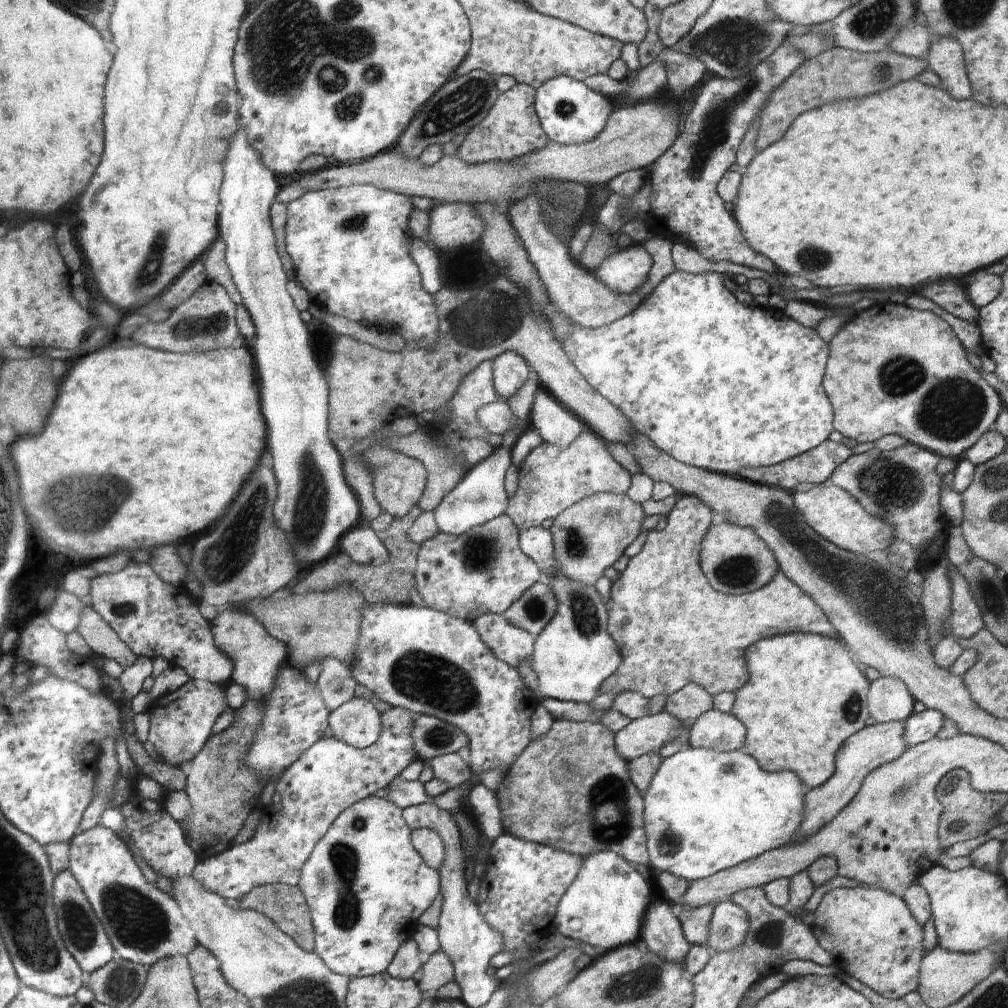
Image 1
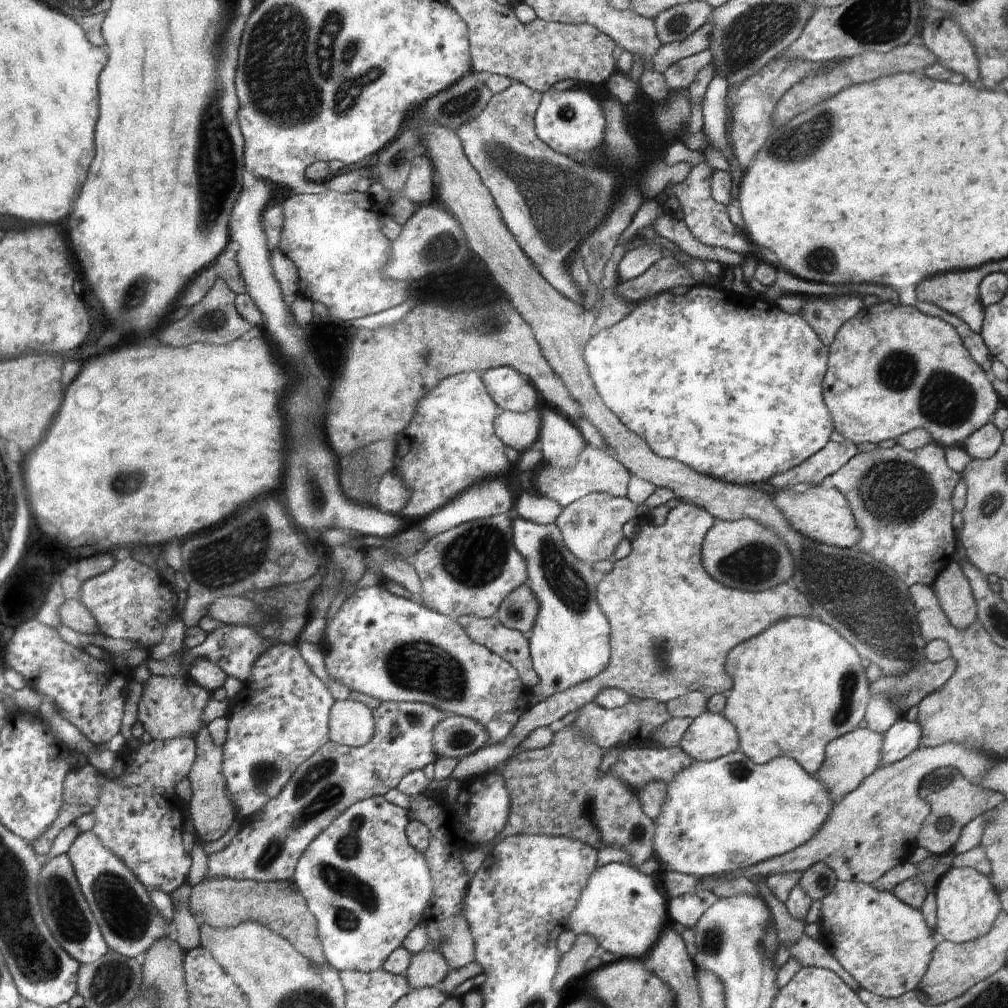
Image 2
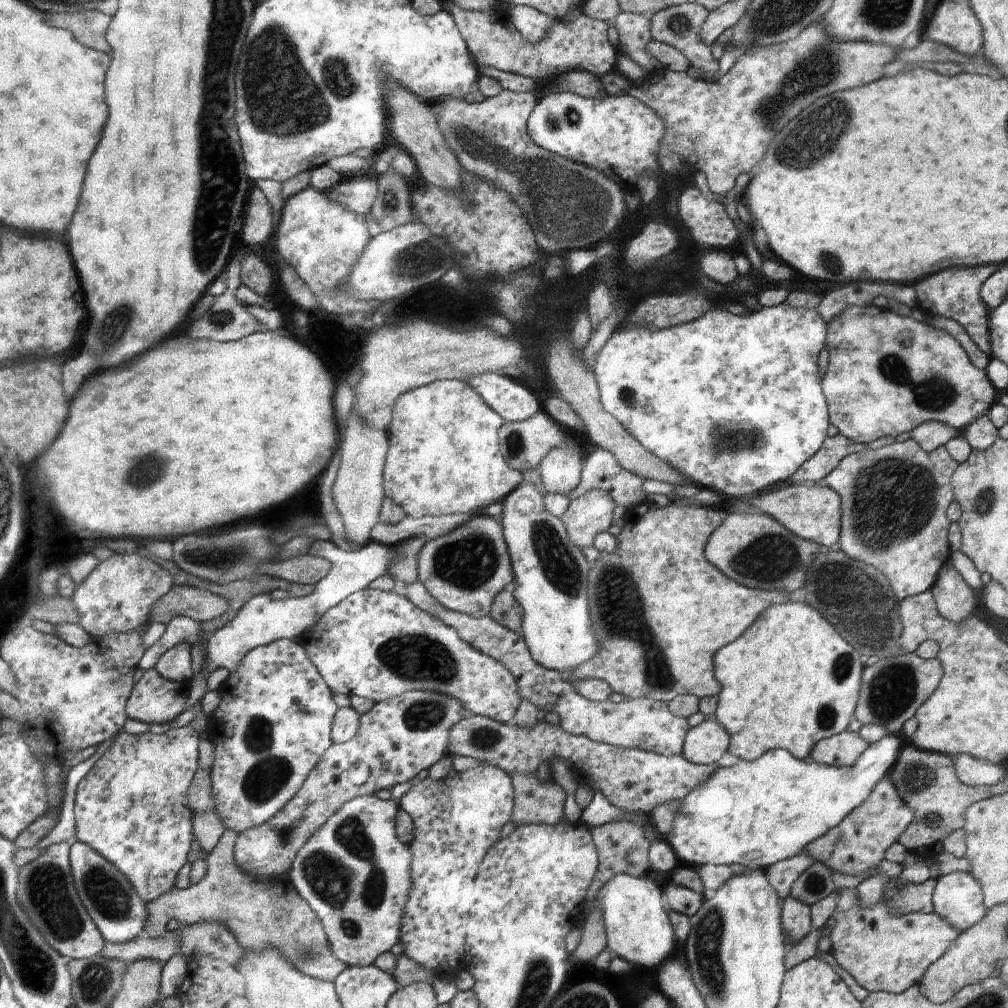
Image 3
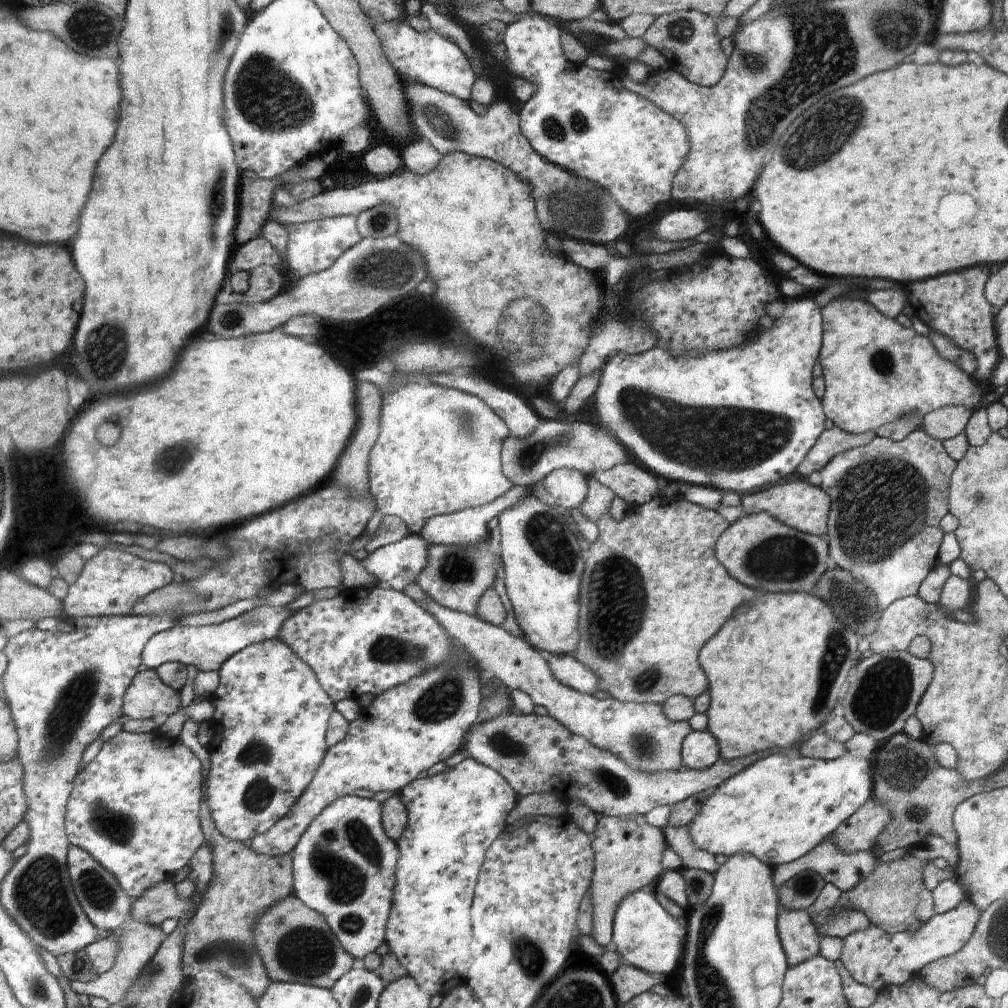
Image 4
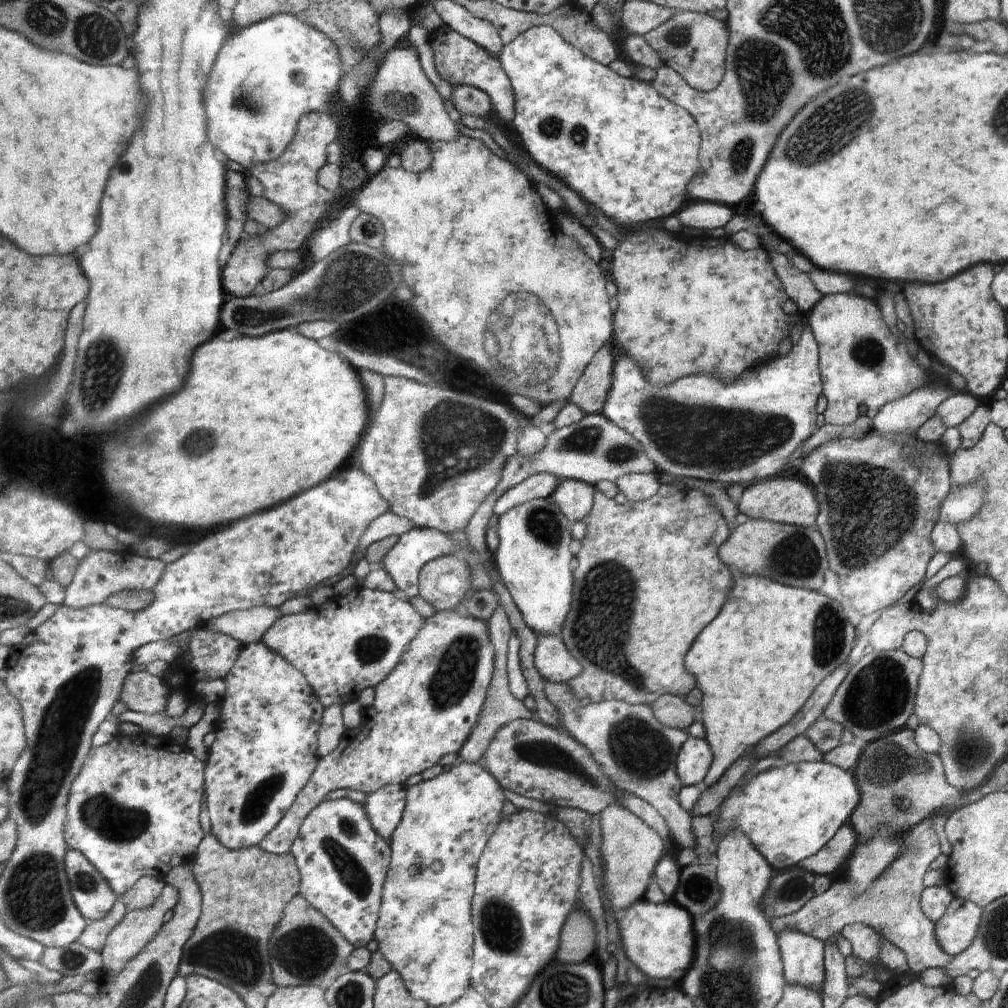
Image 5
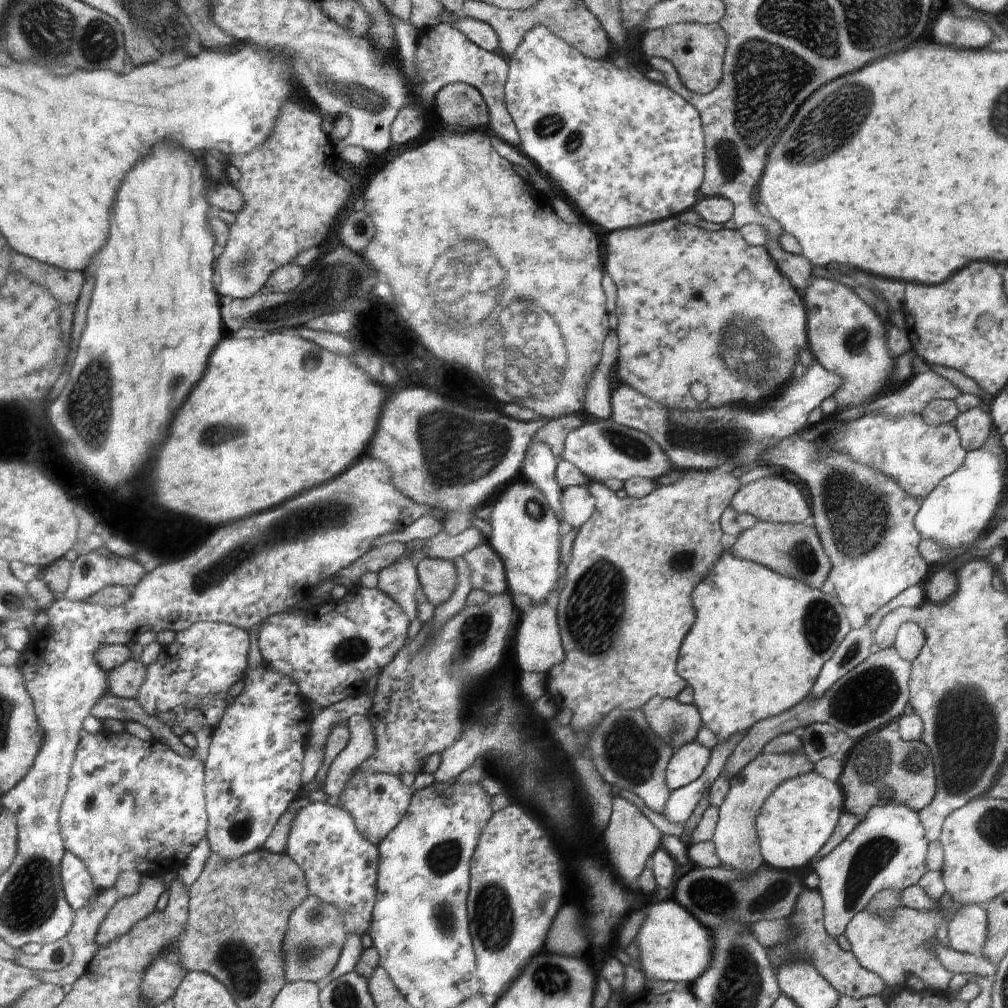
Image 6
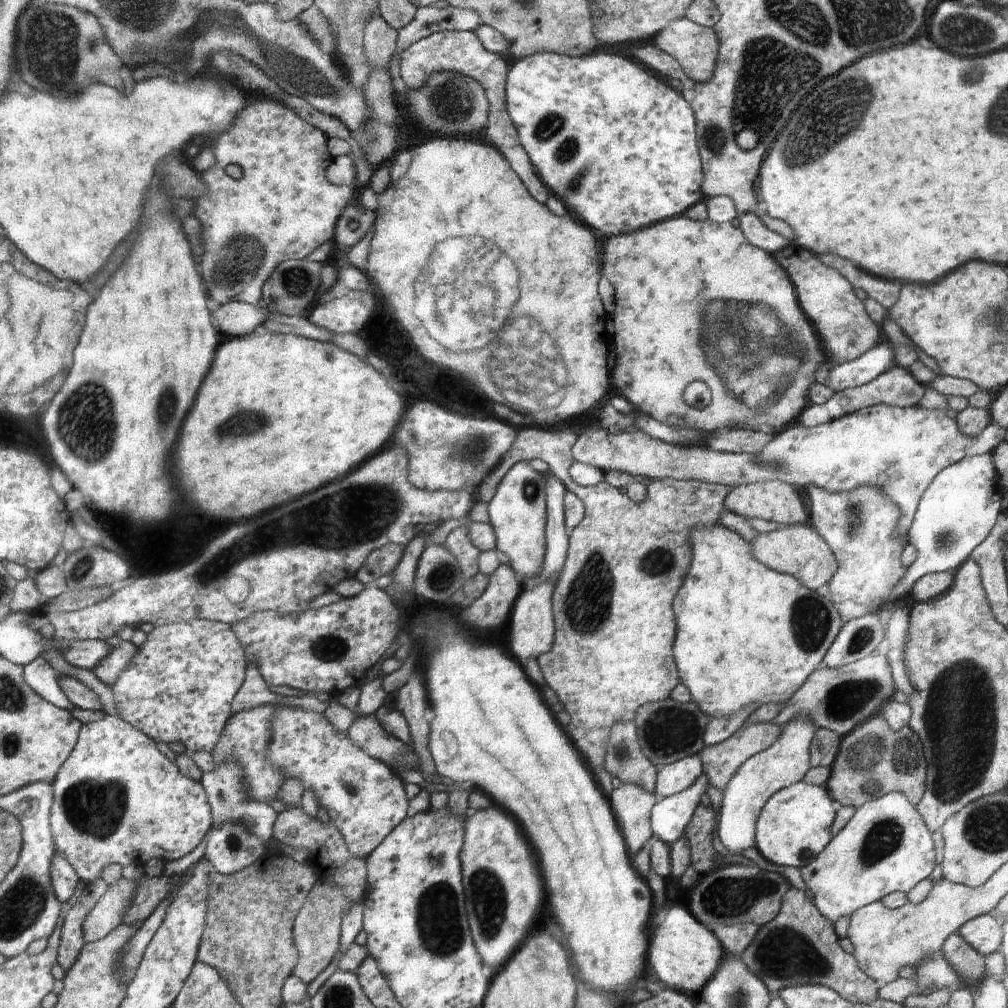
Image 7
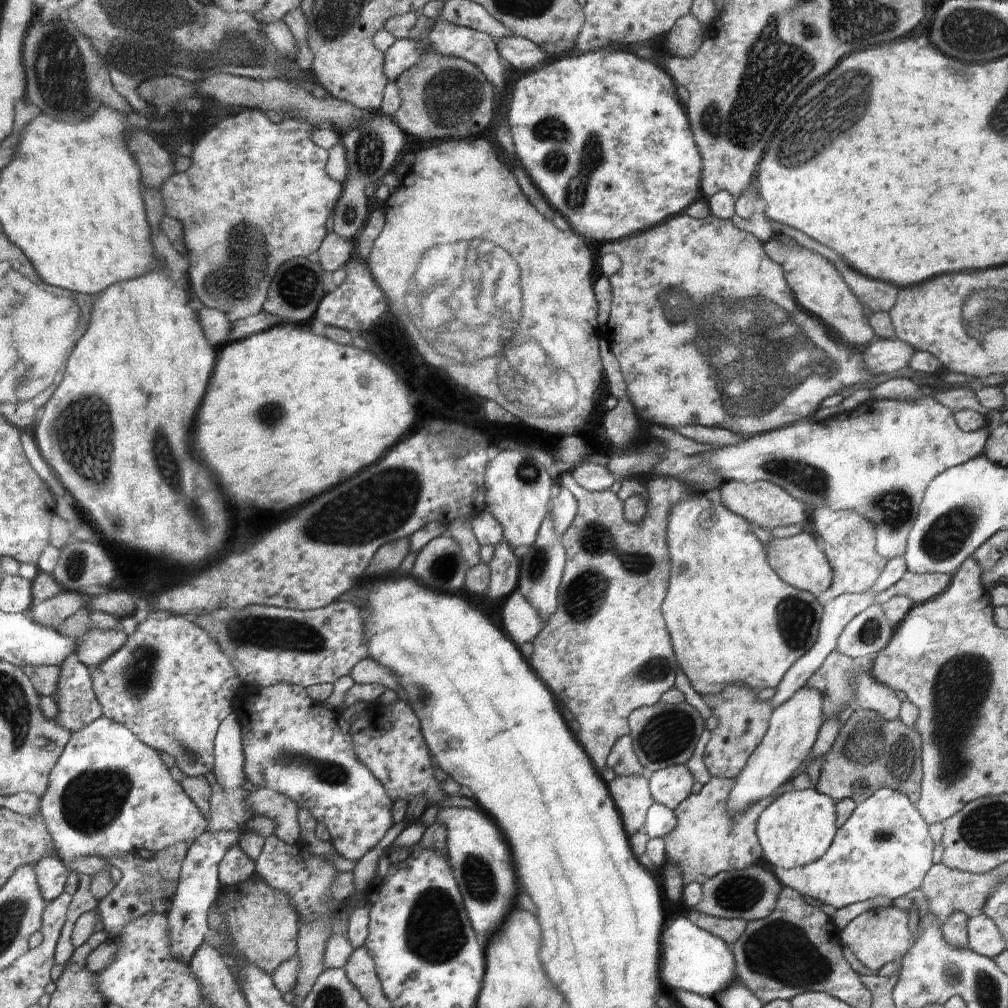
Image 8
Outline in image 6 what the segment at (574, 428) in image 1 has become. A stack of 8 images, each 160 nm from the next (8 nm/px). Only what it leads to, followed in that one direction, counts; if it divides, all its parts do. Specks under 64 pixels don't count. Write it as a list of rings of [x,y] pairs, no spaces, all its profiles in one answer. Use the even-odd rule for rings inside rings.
[[[588,484],[564,489],[561,513],[566,524],[579,529],[594,514],[594,509],[595,500],[588,490]]]

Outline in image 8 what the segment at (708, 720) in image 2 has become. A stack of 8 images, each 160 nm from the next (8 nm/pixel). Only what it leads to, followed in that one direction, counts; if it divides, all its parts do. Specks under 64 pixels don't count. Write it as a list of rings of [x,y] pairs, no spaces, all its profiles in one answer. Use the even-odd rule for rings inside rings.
[[[672,765],[648,775],[655,802],[674,810],[691,795],[693,779],[686,765]]]

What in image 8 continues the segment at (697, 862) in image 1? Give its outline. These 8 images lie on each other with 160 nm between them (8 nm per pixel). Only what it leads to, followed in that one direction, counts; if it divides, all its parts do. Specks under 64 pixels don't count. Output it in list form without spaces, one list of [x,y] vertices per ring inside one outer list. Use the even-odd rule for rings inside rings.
[[[812,787],[804,790],[792,788],[777,796],[757,820],[757,836],[764,849],[765,862],[783,869],[793,869],[821,859],[836,838],[835,803],[833,797]]]

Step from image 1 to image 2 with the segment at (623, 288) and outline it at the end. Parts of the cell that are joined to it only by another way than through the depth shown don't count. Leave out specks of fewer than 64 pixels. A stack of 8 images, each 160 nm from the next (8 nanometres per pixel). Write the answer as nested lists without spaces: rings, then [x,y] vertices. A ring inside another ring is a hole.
[[[646,239],[638,248],[625,252],[622,261],[618,264],[619,281],[630,281],[644,275],[658,260],[663,258],[661,246]]]

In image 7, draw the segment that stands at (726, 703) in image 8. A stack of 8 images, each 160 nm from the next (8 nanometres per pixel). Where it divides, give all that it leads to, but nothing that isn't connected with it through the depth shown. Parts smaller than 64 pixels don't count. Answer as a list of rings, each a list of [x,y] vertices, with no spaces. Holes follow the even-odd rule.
[[[772,721],[767,723],[757,722],[756,724],[752,723],[745,727],[740,727],[738,731],[722,742],[704,746],[700,752],[700,758],[710,786],[724,789],[732,776],[737,774],[737,771],[740,770],[741,766],[744,766],[748,759],[772,746],[780,734],[781,728],[776,723]]]

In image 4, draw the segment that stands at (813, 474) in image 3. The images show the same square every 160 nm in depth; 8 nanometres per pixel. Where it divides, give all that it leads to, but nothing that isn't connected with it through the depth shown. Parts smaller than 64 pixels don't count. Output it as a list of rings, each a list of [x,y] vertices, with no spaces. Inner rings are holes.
[[[838,427],[826,429],[798,467],[798,474],[808,477],[812,472],[822,470],[826,463],[842,451],[867,445],[874,440],[875,436],[876,432],[872,431],[854,434]]]

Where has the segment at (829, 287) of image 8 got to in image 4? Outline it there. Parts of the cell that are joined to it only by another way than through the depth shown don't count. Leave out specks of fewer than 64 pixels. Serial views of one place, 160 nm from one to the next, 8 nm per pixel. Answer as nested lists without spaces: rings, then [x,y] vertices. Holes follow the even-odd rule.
[[[839,296],[820,309],[825,318],[824,346],[819,360],[825,382],[822,404],[826,404],[826,416],[830,416],[834,427],[860,434],[875,432],[883,424],[911,410],[917,410],[923,416],[939,408],[953,406],[963,406],[974,411],[972,406],[978,404],[982,394],[978,384],[972,382],[970,374],[966,374],[960,365],[942,357],[929,337],[920,336],[912,327],[905,328],[896,319],[880,314],[866,299]]]

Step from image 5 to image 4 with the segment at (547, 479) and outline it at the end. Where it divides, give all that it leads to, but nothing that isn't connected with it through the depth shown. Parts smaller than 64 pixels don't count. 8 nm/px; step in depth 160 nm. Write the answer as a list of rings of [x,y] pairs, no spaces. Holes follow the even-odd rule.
[[[514,485],[512,490],[482,507],[462,509],[447,515],[436,515],[428,520],[419,532],[431,545],[480,545],[489,538],[488,523],[506,509],[517,505],[523,498],[532,494],[532,487]]]

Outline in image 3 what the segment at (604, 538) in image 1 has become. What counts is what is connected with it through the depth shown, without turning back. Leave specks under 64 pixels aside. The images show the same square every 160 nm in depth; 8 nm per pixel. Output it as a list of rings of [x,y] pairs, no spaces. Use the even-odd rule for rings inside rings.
[[[599,488],[570,500],[562,514],[569,539],[578,547],[594,546],[594,537],[612,526],[616,506],[608,492]]]

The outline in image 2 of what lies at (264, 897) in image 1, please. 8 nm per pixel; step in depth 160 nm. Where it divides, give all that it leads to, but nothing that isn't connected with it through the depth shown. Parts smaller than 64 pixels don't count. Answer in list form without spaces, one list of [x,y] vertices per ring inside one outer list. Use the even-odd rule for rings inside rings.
[[[203,879],[190,890],[193,914],[202,914],[212,928],[233,928],[246,922],[266,925],[316,964],[325,964],[324,946],[317,934],[317,918],[293,881]]]

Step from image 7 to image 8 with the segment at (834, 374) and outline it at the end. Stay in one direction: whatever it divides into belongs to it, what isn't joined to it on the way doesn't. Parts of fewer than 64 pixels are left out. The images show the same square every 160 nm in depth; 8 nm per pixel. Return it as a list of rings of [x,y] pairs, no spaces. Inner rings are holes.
[[[878,339],[864,351],[867,371],[876,374],[898,372],[908,367],[915,348],[900,339]]]

